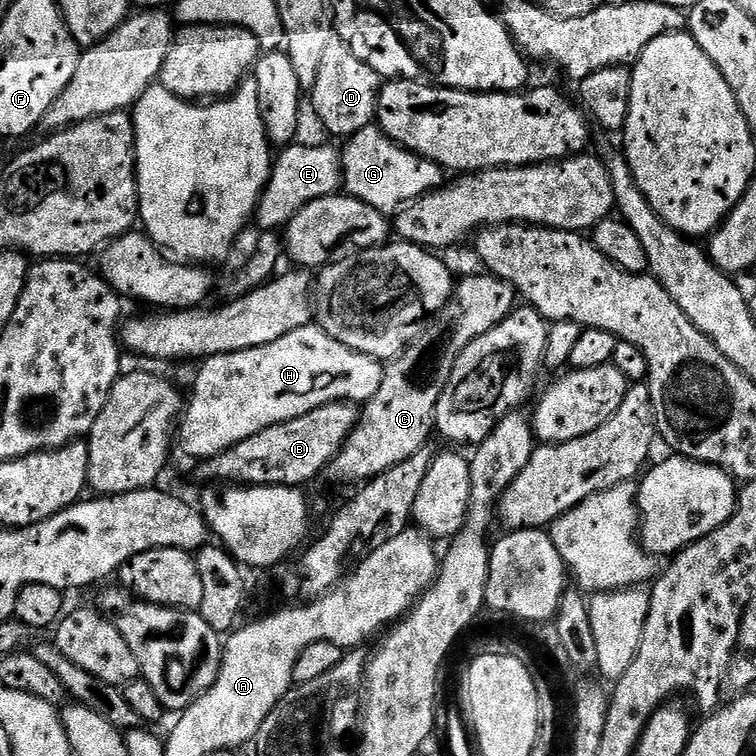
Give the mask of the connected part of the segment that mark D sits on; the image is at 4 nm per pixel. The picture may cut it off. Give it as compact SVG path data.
M333 38L322 53L322 63L318 70L318 78L310 90L312 108L320 119L320 124L332 136L347 138L358 134L367 124L376 120L376 104L380 100L382 77L354 50L339 38Z

